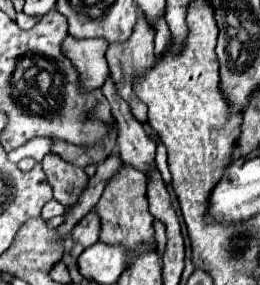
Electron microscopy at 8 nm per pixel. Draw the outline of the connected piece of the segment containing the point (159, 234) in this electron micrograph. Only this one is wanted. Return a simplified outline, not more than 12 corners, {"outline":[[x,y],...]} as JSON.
{"outline":[[154,220],[154,237],[157,242],[159,262],[167,242],[165,226]]}

